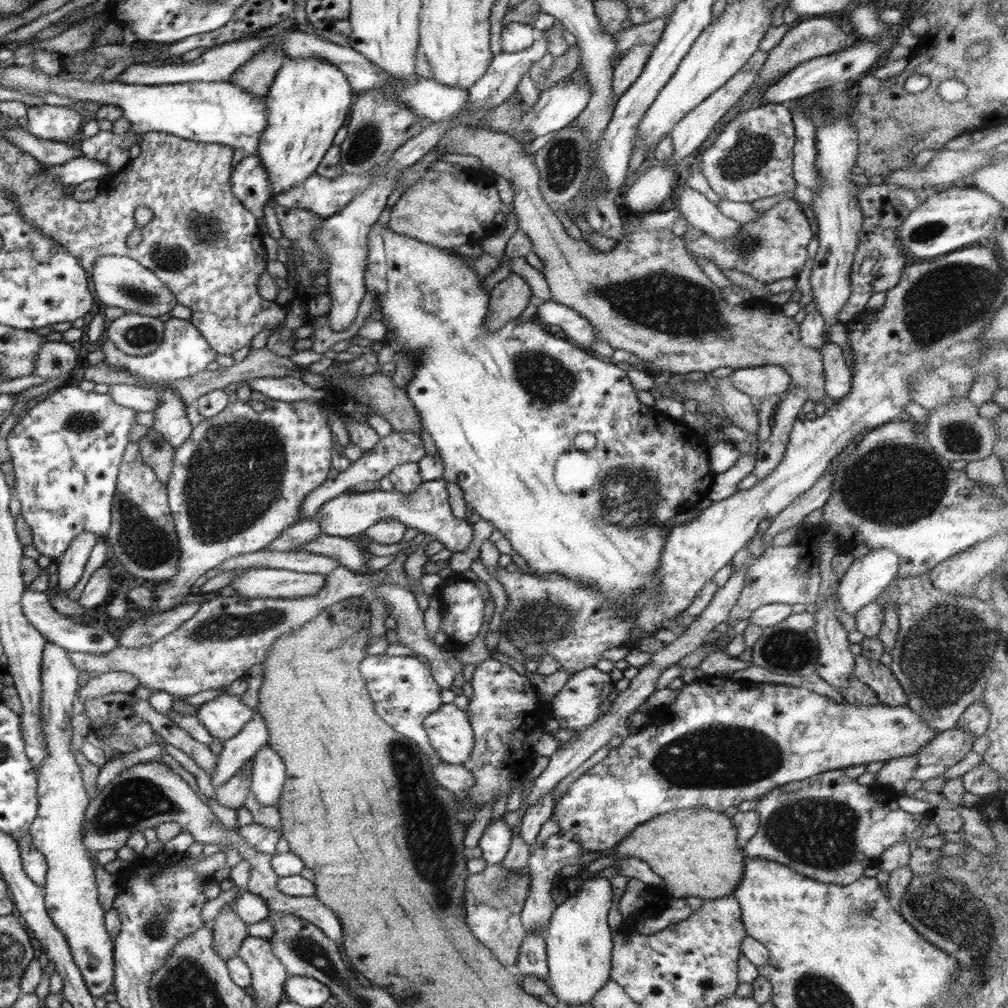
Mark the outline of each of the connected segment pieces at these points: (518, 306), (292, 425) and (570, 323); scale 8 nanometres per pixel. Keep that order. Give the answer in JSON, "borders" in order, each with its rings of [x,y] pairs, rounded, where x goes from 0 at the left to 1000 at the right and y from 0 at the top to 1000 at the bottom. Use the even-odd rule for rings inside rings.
{"borders":[[[[507,271],[502,278],[485,288],[485,301],[480,316],[481,327],[490,329],[520,310],[529,292],[518,274]]],[[[340,379],[338,383],[328,383],[324,381],[319,386],[327,387],[331,390],[334,396],[317,396],[308,398],[296,398],[296,399],[280,399],[279,397],[270,397],[259,389],[253,387],[249,389],[250,397],[256,397],[256,399],[262,399],[264,405],[260,409],[254,409],[248,402],[248,399],[235,397],[232,400],[227,400],[224,406],[220,407],[220,410],[214,411],[209,415],[202,415],[201,418],[195,422],[191,427],[191,433],[188,434],[188,437],[184,438],[179,444],[174,445],[172,465],[169,474],[165,478],[165,482],[168,485],[168,501],[169,506],[172,506],[172,517],[174,525],[176,526],[177,542],[179,542],[179,562],[178,567],[175,568],[168,576],[162,576],[153,578],[151,580],[153,603],[151,605],[144,606],[144,611],[155,610],[155,607],[163,607],[172,605],[183,597],[183,593],[189,588],[193,588],[194,582],[201,575],[201,569],[211,565],[212,563],[219,563],[221,560],[227,554],[234,554],[235,552],[254,548],[258,545],[264,545],[285,522],[292,520],[298,516],[297,506],[302,496],[302,493],[312,485],[314,485],[323,475],[325,475],[325,468],[328,465],[328,454],[333,449],[331,441],[329,440],[329,428],[325,423],[325,409],[327,407],[333,407],[338,410],[338,405],[341,396],[347,396],[348,393],[342,391],[342,381]]],[[[548,298],[535,300],[533,311],[529,314],[532,314],[533,318],[542,324],[547,321],[556,323],[557,328],[561,329],[569,343],[586,345],[585,340],[594,337],[594,335],[590,335],[590,325],[580,315],[577,315],[570,308],[554,302],[554,300]]]]}

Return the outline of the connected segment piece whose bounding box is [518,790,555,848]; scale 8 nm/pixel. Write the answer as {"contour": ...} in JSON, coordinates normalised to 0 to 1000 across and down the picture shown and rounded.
{"contour":[[[548,784],[548,786],[542,787],[528,800],[525,800],[520,810],[518,810],[514,817],[515,828],[526,841],[530,839],[538,818],[547,813],[550,801],[550,784]]]}

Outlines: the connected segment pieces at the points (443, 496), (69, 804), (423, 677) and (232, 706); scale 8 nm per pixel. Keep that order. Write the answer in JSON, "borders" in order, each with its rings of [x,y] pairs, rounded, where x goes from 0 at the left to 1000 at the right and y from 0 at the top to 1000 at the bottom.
{"borders":[[[[440,475],[419,477],[419,480],[407,490],[399,490],[393,486],[379,487],[376,483],[367,488],[339,489],[322,498],[315,506],[313,515],[319,530],[344,534],[351,530],[359,530],[366,522],[378,516],[391,515],[407,524],[415,524],[420,529],[442,541],[448,549],[462,546],[468,536],[469,521],[457,511],[453,512],[445,499],[445,488]]],[[[46,637],[42,646],[41,679],[43,682],[41,691],[41,716],[43,728],[46,733],[46,754],[37,762],[37,791],[40,793],[40,802],[37,804],[37,813],[29,819],[29,826],[33,831],[33,838],[44,849],[47,855],[46,873],[43,877],[45,884],[45,898],[48,909],[51,909],[54,919],[64,929],[69,939],[69,944],[73,956],[78,958],[79,964],[85,973],[87,982],[91,988],[98,990],[103,988],[103,984],[109,982],[113,968],[114,950],[111,950],[111,931],[103,921],[103,903],[97,897],[97,877],[93,869],[93,857],[89,853],[87,840],[82,836],[82,825],[84,825],[84,807],[90,796],[85,788],[85,782],[81,780],[81,768],[79,760],[69,744],[71,736],[71,718],[69,718],[69,708],[71,708],[71,698],[77,683],[77,663],[69,656],[69,649],[65,649],[63,643]]],[[[364,651],[356,661],[356,667],[363,684],[370,694],[372,707],[393,726],[411,736],[427,755],[429,760],[437,760],[439,755],[430,744],[421,720],[421,713],[433,706],[438,699],[438,683],[431,677],[426,658],[407,651]]],[[[225,683],[214,693],[195,700],[195,713],[216,735],[222,736],[234,730],[254,706],[240,697],[238,691],[228,690]]]]}

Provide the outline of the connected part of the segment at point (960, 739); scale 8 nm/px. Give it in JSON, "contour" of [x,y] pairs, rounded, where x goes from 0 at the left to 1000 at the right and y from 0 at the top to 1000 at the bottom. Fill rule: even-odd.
{"contour":[[[942,723],[932,726],[919,741],[911,745],[909,751],[909,762],[907,765],[907,772],[913,776],[919,776],[923,772],[929,772],[937,768],[943,760],[950,758],[962,746],[964,738],[969,730],[964,729],[958,723]]]}

